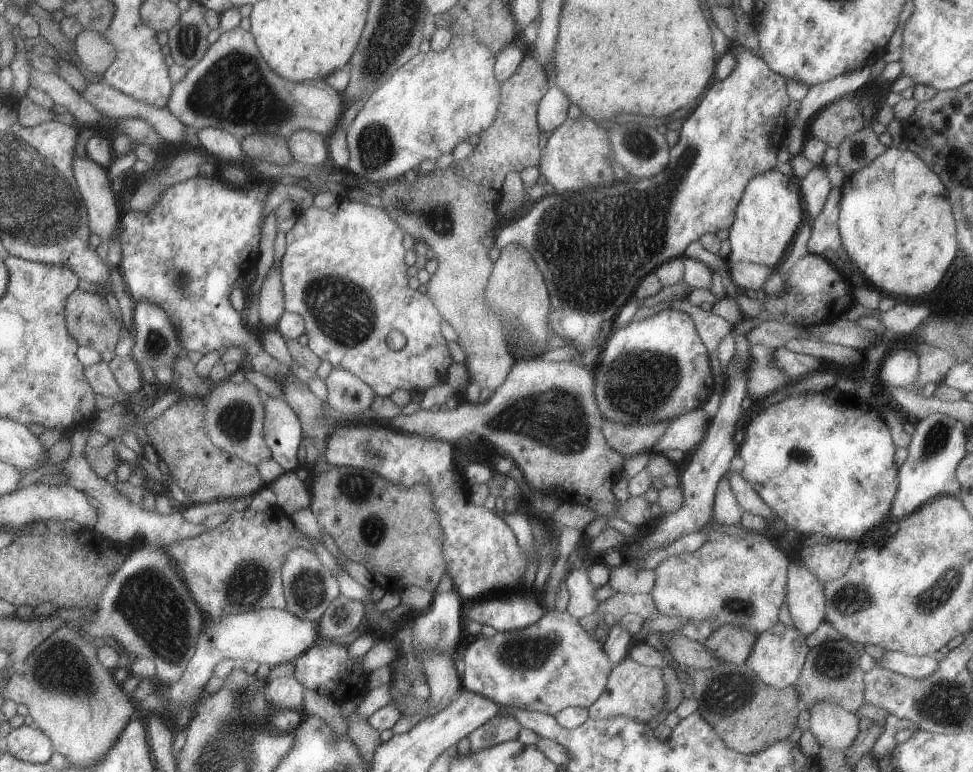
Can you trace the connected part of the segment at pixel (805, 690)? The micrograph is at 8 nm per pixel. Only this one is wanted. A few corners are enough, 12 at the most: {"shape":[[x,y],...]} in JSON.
{"shape":[[845,640],[810,648],[793,684],[809,712],[827,701],[855,713],[864,672]]}

